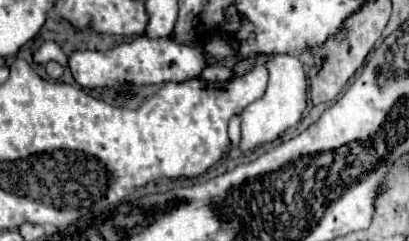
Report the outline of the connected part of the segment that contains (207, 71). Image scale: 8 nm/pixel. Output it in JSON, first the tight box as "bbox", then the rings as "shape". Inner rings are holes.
{"bbox":[200,64,232,82],"shape":[[[210,64],[202,70],[200,78],[208,80],[208,82],[222,82],[222,78],[232,78],[232,72],[224,64]]]}

